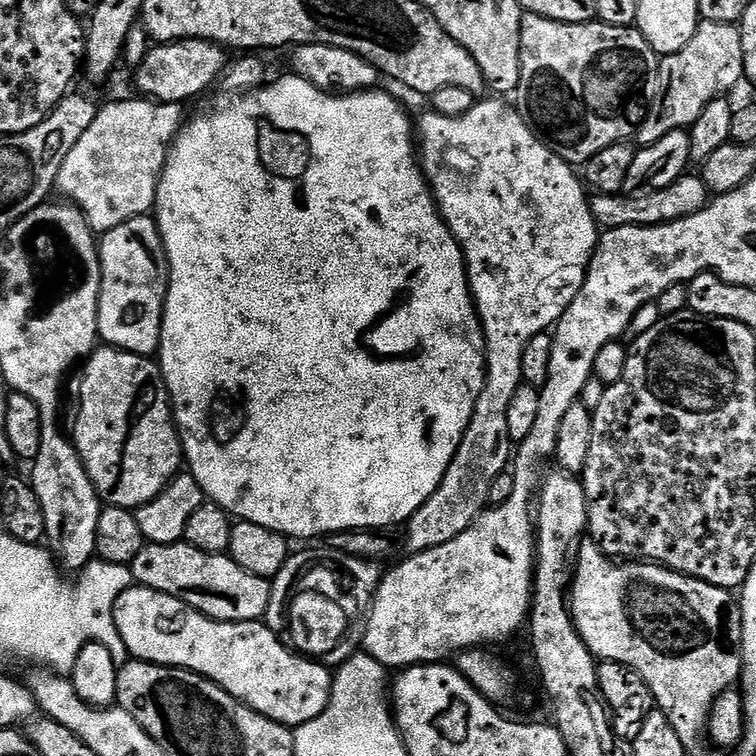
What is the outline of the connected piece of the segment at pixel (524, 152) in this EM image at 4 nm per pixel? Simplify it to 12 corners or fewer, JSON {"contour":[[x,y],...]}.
{"contour":[[511,103],[414,124],[488,377],[407,551],[458,538],[514,456],[522,353],[582,290],[577,169]]}

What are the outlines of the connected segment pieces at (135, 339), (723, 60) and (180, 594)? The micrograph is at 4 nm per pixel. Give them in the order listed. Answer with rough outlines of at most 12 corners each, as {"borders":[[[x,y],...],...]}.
{"borders":[[[151,215],[99,237],[98,336],[160,351],[168,259]],[[701,20],[661,59],[639,143],[691,128],[743,80],[742,34]],[[149,544],[139,587],[222,622],[263,621],[272,580],[231,556]]]}

